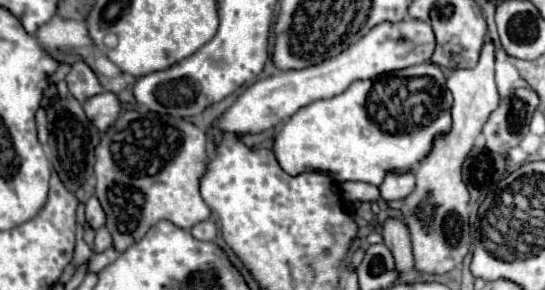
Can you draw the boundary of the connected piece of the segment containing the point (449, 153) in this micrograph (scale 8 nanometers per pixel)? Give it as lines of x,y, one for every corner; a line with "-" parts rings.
490,38
482,48
480,60
474,68
454,70
446,80
448,90
454,94
452,130
434,142
432,152
418,164
416,190
402,202
388,202
392,208
402,210
402,218
410,228
414,268
422,274
446,274
462,264
470,250
468,228
468,190
462,182
462,164
486,124
488,116
498,106
498,90
494,84
494,46

